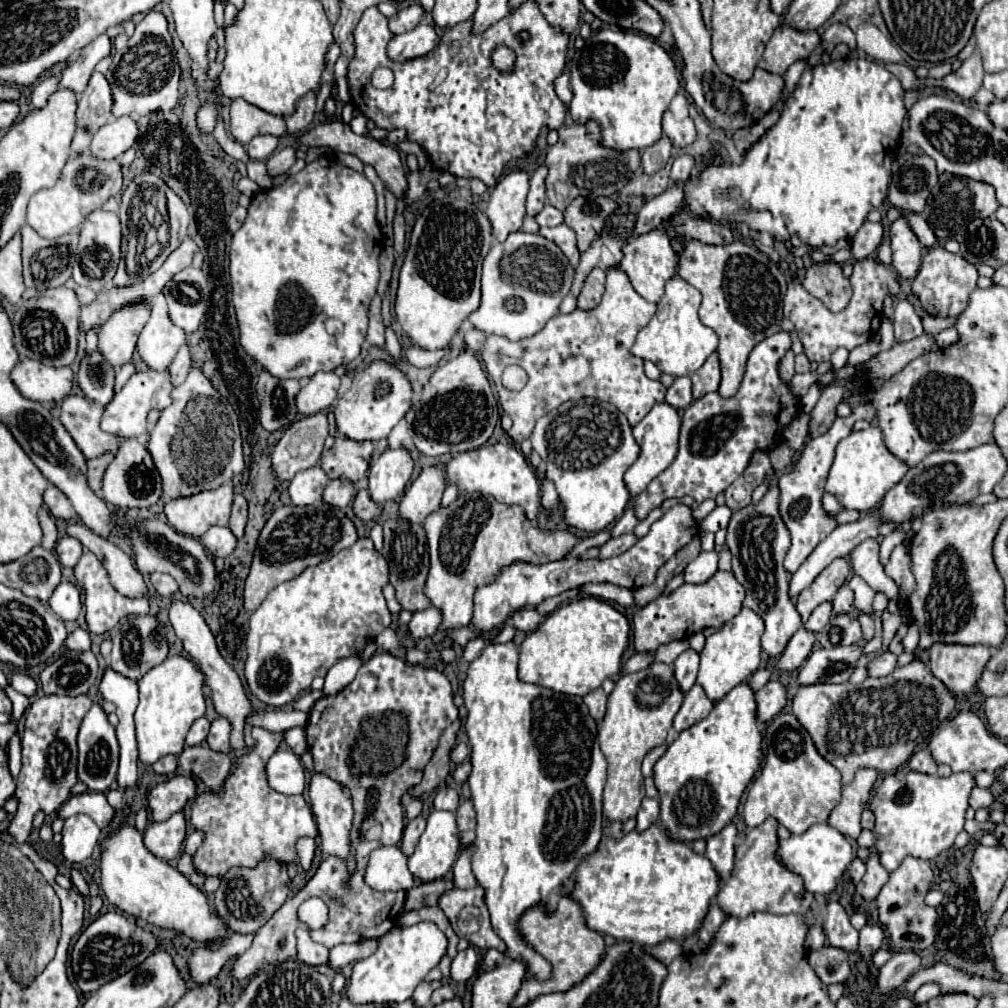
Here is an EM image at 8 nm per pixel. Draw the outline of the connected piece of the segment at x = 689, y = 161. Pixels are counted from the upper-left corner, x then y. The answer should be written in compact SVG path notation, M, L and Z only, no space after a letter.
M680 156L680 158L674 160L672 172L670 172L670 180L672 180L674 184L688 182L690 176L692 176L692 170L694 170L694 158L690 158L690 156Z

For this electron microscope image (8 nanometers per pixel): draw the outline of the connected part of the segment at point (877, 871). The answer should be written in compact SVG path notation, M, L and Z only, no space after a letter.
M870 852L868 864L866 864L866 874L864 874L864 878L860 880L860 884L856 886L856 892L858 892L864 900L874 900L886 882L888 882L888 872L886 872L886 868L878 862L878 854Z

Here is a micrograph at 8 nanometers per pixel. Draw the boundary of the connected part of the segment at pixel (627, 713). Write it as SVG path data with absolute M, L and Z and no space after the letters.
M652 662L648 668L634 674L622 674L608 696L608 710L598 730L600 750L608 762L608 780L604 786L602 806L604 818L626 822L634 818L644 792L644 776L640 772L642 758L656 746L666 742L672 720L682 706L682 692L674 682L674 670L670 664Z

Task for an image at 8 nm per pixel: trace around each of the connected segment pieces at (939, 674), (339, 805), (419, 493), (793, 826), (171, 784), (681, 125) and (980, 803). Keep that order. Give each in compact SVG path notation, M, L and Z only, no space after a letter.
M932 646L930 672L950 690L954 698L966 698L974 692L992 652L988 646Z
M306 752L302 756L302 764L312 772L310 800L312 800L312 810L316 814L316 822L318 822L318 830L320 830L320 838L322 838L322 852L324 852L324 856L338 856L346 864L348 874L354 874L356 872L356 862L354 862L354 848L352 848L352 842L350 842L352 800L350 800L350 796L344 794L344 788L338 782L326 778L326 774L314 772L310 752Z
M438 466L424 468L400 502L400 518L412 524L424 524L426 516L440 508L444 486L446 482L442 482Z
M792 712L776 714L764 730L764 768L752 782L746 804L744 822L748 828L762 824L766 818L776 818L792 834L802 834L814 824L828 820L832 808L840 802L840 774L814 748L810 734Z
M172 776L170 780L154 786L148 794L148 812L152 822L168 820L172 814L180 812L190 798L196 794L196 784L186 776Z
M670 110L664 114L662 128L664 128L664 136L668 136L670 142L672 142L672 146L676 146L676 148L686 148L686 146L694 144L694 140L696 140L694 122L692 122L690 118L678 122L678 120L672 116Z
M974 788L972 794L970 794L970 806L974 810L978 808L990 808L992 806L992 792L986 790L986 788Z

